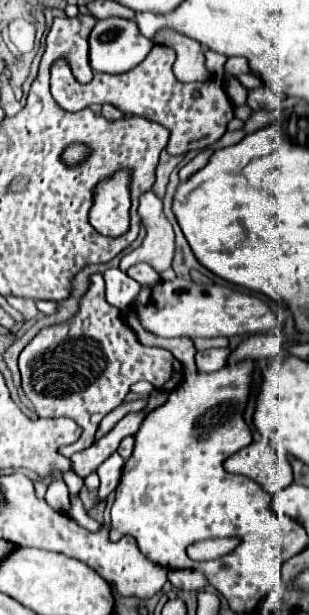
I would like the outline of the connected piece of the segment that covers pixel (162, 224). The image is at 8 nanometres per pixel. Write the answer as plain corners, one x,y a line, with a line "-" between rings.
148,192
140,198
138,212
146,226
146,238
134,252
122,258
120,270
126,272
130,266
146,262
156,272
164,272
172,266
174,258
174,230
162,212
162,202

